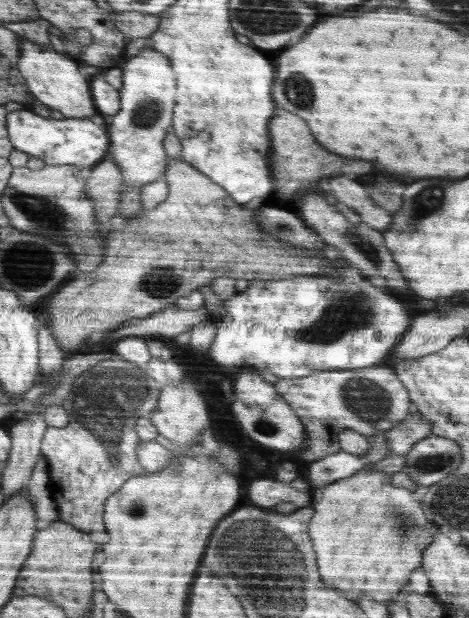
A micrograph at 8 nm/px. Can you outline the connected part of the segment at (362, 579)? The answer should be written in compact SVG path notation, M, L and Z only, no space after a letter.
M358 471L350 478L329 485L313 501L315 516L310 524L311 543L319 557L320 575L328 587L356 595L368 591L400 591L408 585L412 571L423 565L423 554L432 544L435 529L428 523L414 495L406 489L392 487L388 479L390 473Z

